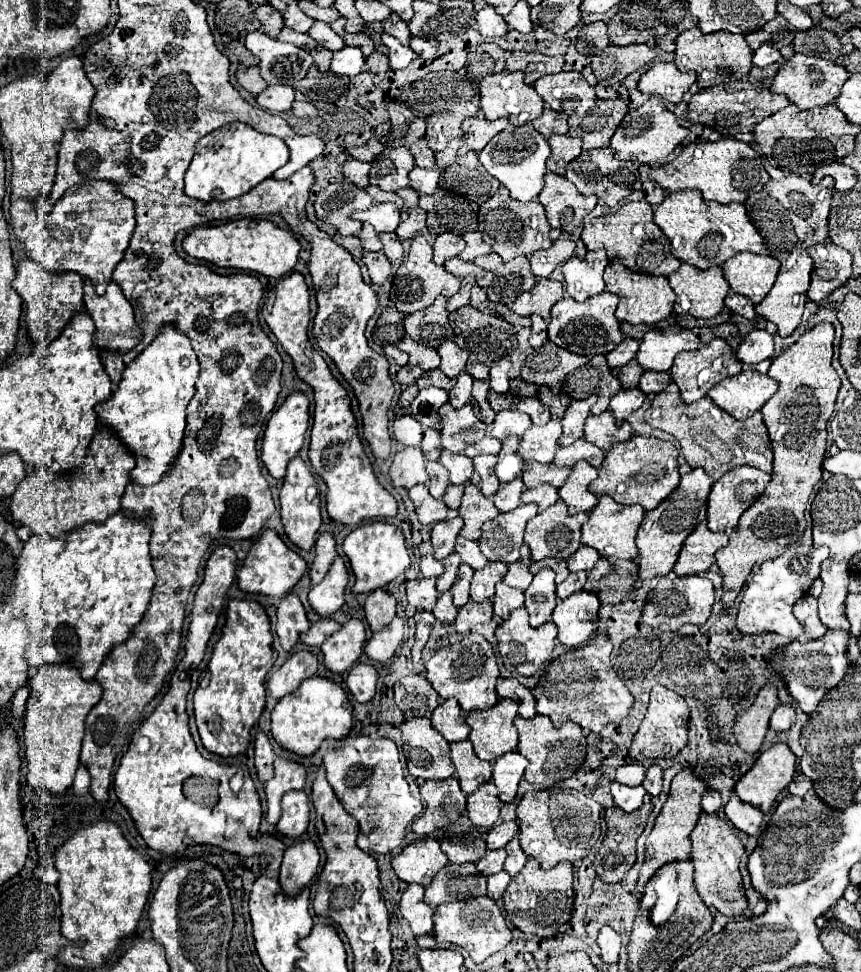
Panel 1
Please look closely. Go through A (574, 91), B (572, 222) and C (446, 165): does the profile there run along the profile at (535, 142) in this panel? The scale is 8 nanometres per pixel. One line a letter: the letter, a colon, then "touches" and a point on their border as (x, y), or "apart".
A: apart
B: touches (543, 185)
C: touches (491, 174)

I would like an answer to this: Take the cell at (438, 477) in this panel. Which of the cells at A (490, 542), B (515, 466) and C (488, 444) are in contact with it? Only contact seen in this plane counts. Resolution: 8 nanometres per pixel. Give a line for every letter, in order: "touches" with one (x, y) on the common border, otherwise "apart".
A: apart
B: apart
C: apart

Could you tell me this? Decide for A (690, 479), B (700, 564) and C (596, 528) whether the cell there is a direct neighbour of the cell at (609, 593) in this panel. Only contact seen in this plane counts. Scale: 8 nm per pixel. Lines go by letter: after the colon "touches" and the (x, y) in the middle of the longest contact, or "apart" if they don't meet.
A: touches (636, 569)
B: apart
C: touches (625, 559)

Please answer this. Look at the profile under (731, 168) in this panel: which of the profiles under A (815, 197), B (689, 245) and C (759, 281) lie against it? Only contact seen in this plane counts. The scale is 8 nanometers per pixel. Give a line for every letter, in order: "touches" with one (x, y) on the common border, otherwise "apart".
A: touches (757, 191)
B: touches (704, 198)
C: apart

